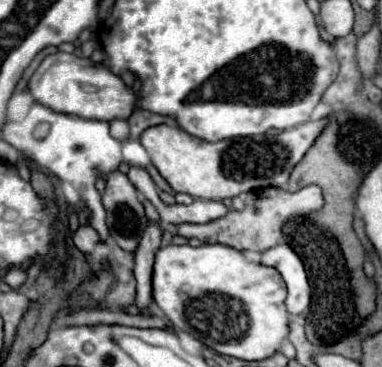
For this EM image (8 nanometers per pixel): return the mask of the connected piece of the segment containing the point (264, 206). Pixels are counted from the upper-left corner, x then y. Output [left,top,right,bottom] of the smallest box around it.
[177,186,323,252]

